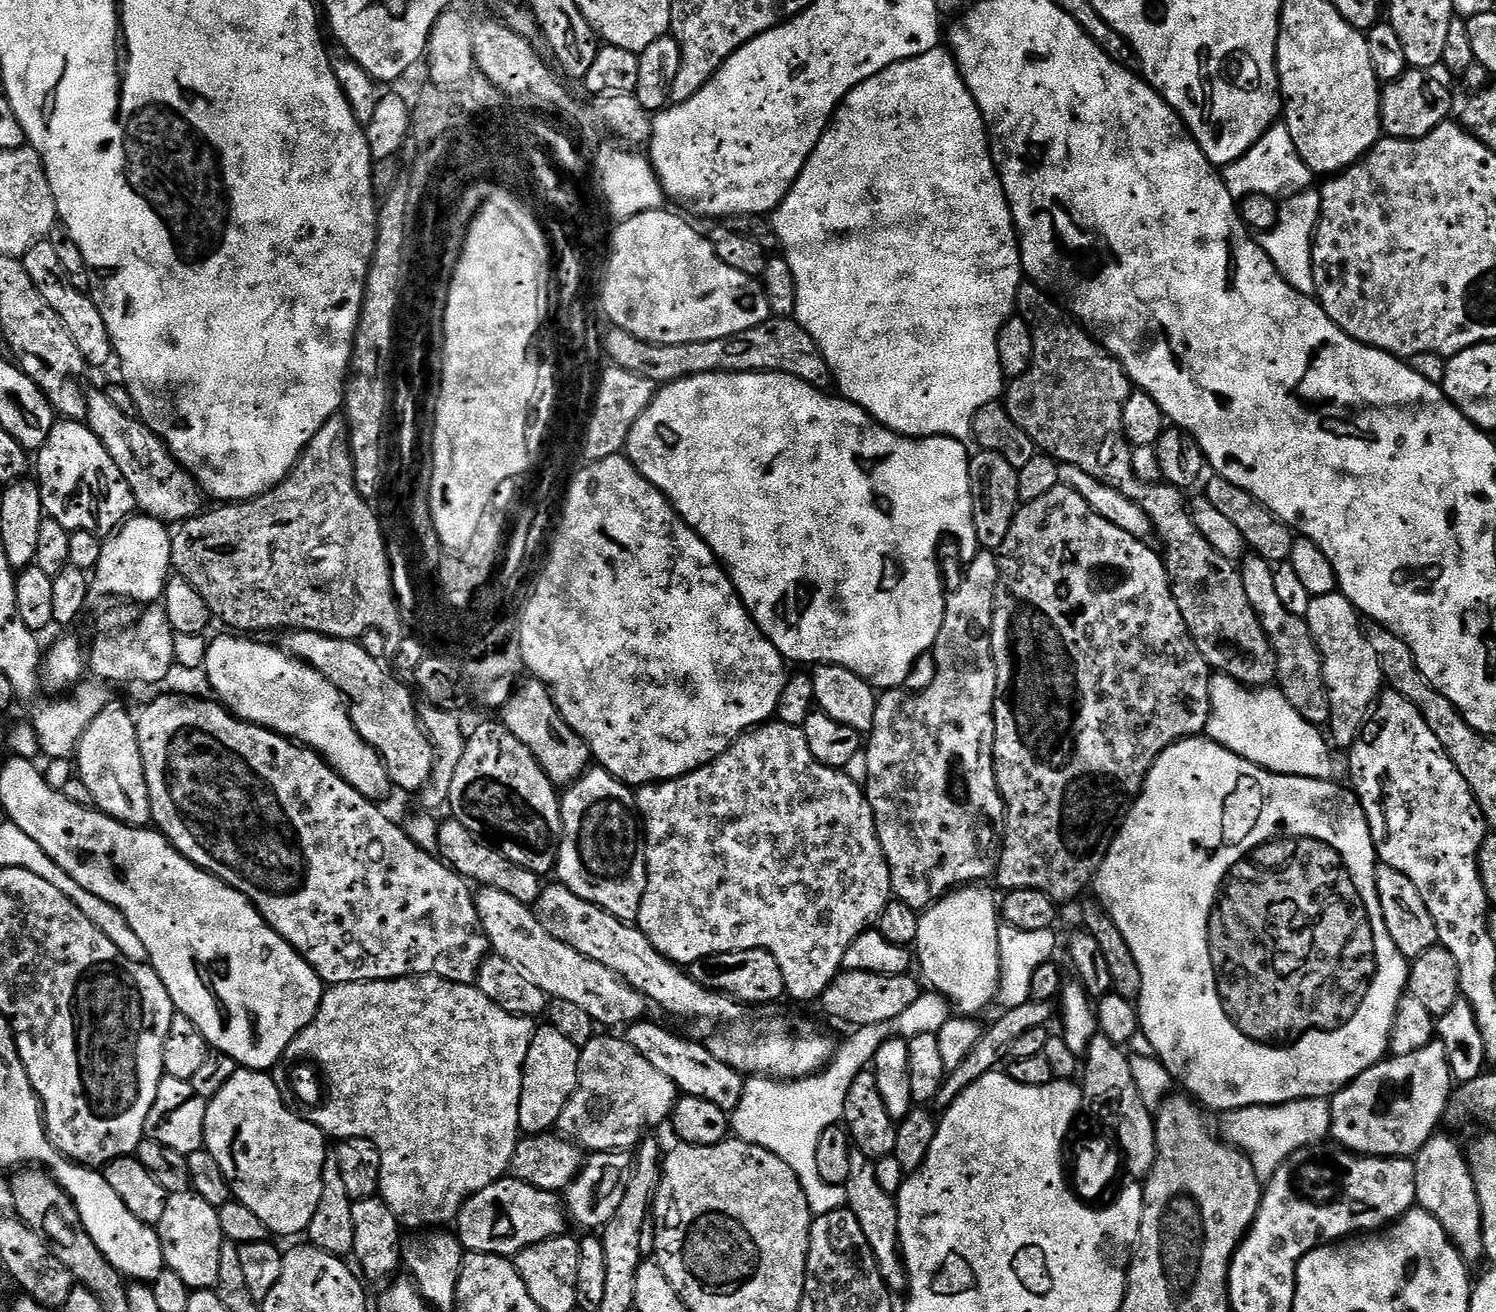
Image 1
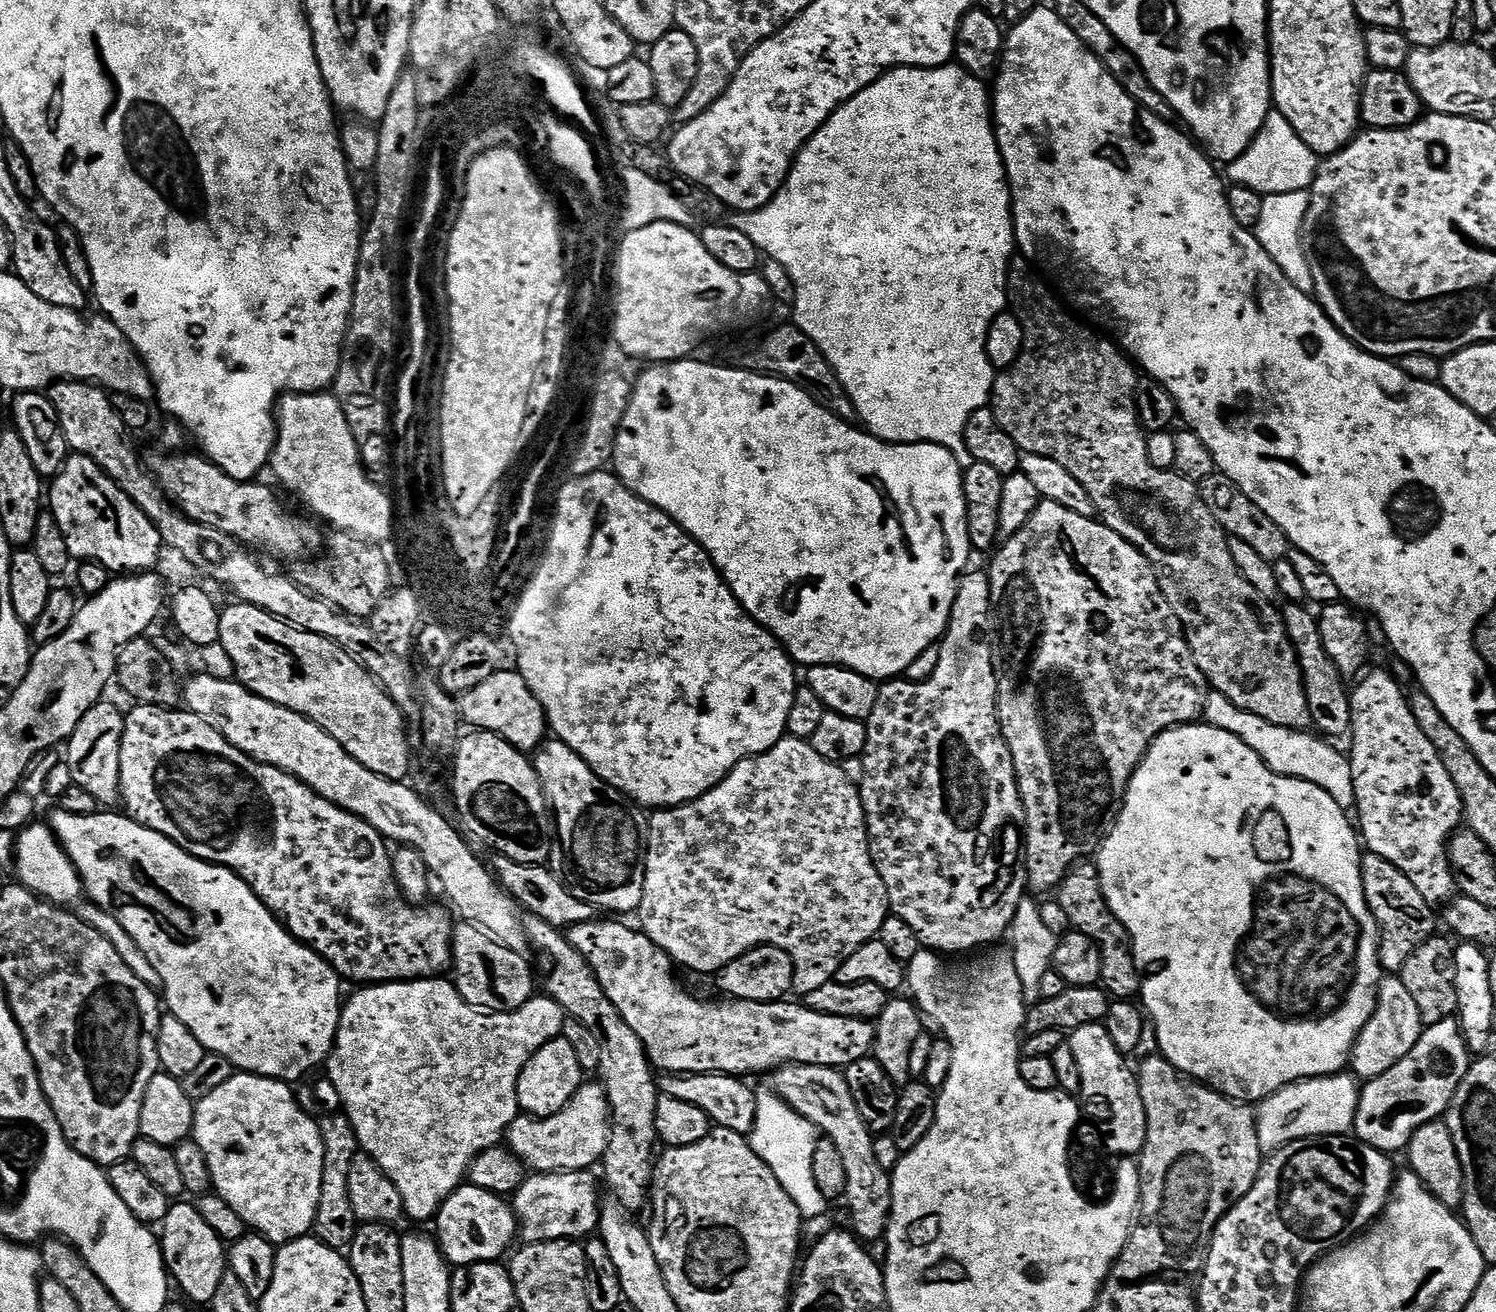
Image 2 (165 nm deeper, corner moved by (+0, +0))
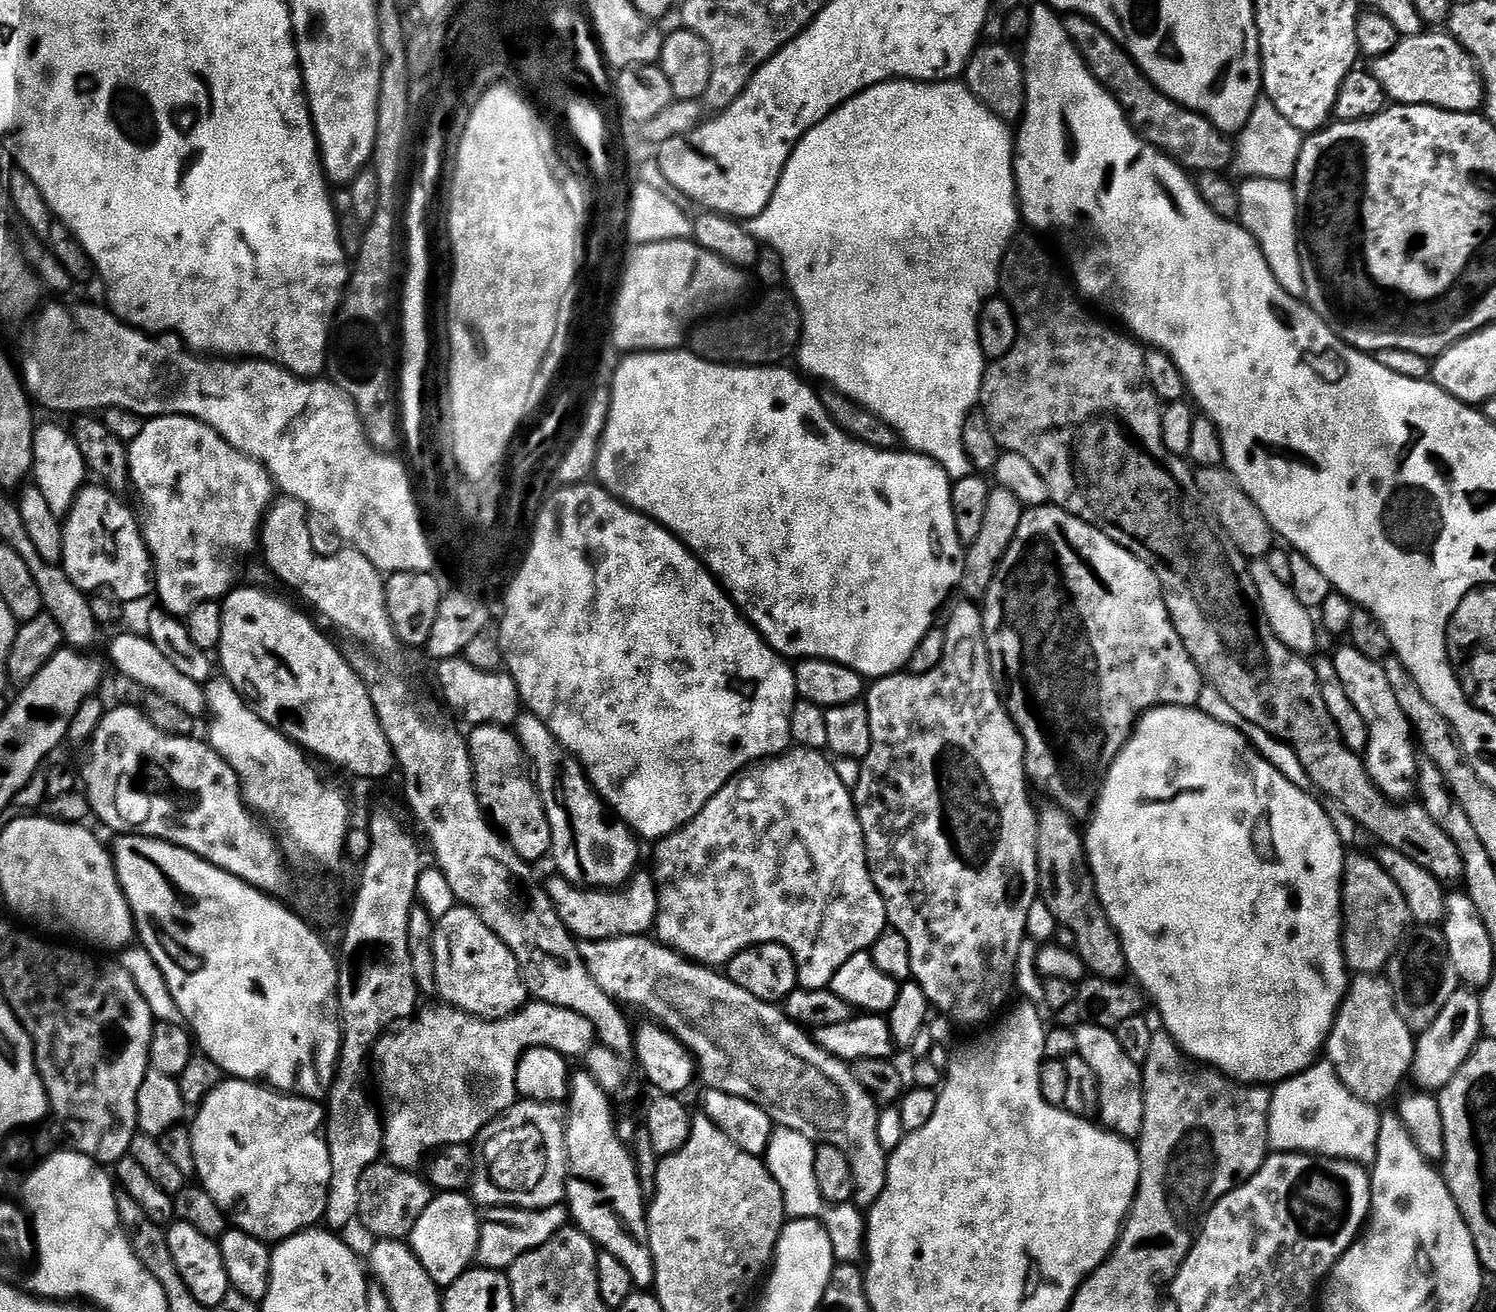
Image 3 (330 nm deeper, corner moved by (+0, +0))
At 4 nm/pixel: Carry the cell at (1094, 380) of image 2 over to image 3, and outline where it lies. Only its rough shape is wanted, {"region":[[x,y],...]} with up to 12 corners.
{"region":[[1017,235],[978,408],[1055,507],[1130,550],[1205,681],[1383,847],[1462,854],[1382,795],[1249,557],[1162,442],[1145,349]]}

